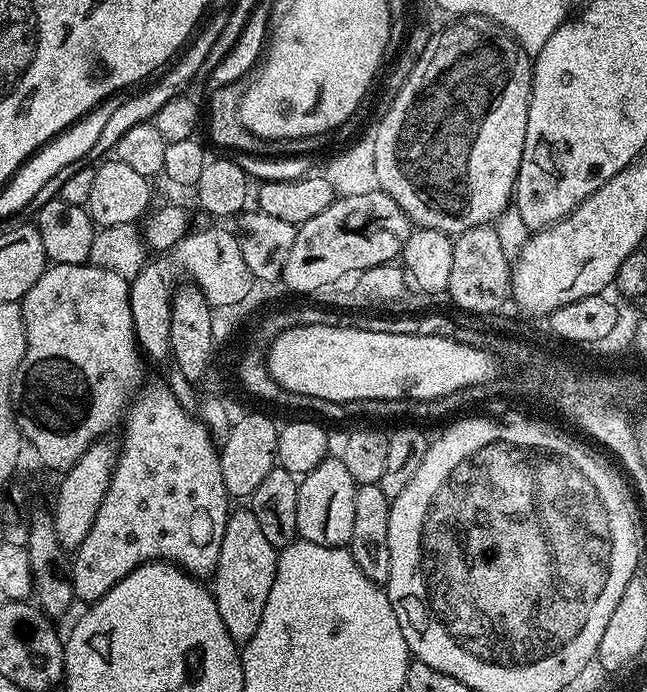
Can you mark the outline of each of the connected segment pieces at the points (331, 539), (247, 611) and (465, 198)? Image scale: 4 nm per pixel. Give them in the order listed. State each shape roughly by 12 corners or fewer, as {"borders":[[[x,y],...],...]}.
{"borders":[[[344,461],[302,477],[299,539],[331,548],[354,534],[358,485]],[[229,511],[210,591],[226,634],[254,638],[278,550]],[[484,16],[429,38],[375,125],[416,228],[513,203],[533,57]]]}

